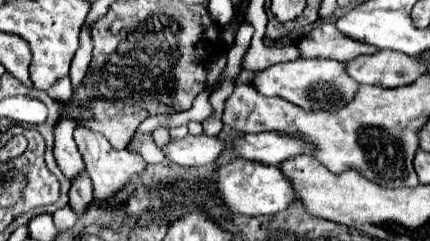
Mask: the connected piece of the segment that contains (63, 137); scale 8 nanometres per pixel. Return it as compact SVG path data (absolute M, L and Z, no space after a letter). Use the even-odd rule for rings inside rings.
M61 114L61 122L57 124L57 130L55 130L53 154L55 154L55 160L61 168L61 172L69 180L79 178L85 172L85 162L77 150L75 140L73 140L73 130L75 130L75 124L73 124L71 116Z

